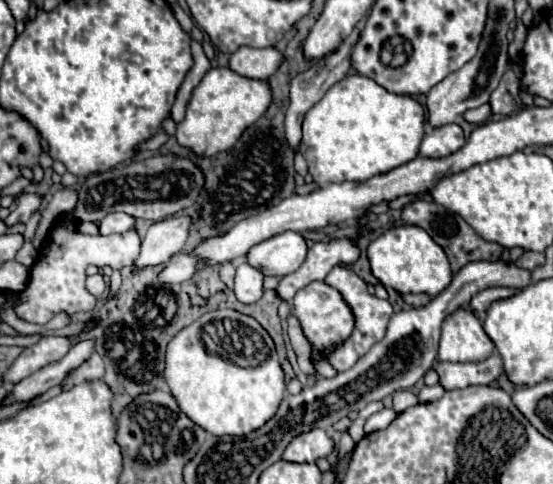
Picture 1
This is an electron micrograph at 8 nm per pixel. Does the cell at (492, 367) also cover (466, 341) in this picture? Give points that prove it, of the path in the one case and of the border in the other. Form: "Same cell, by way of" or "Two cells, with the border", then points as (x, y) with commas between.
Two cells, with the border (437, 360), (451, 363), (479, 363), (480, 361), (484, 361), (484, 359), (490, 357), (490, 355), (493, 355), (495, 352)

